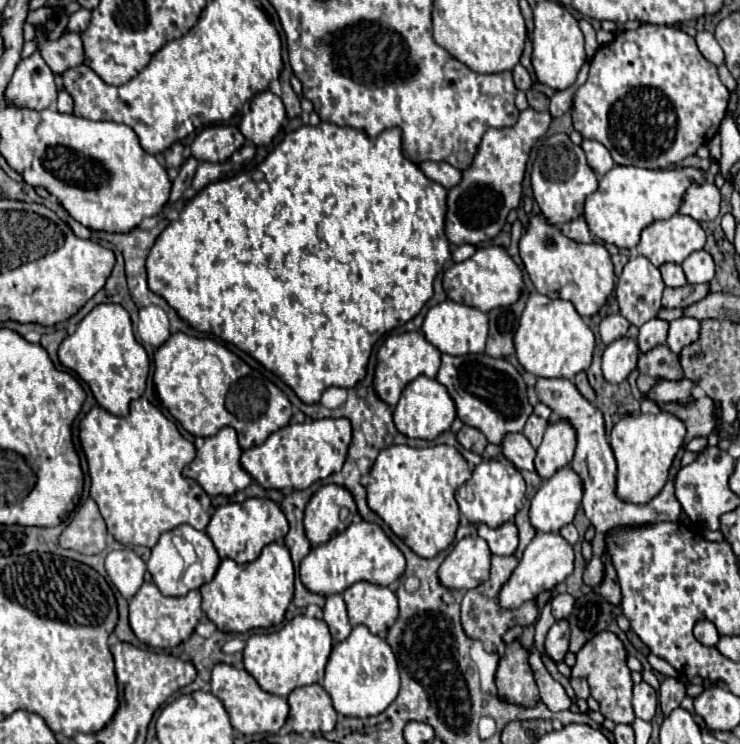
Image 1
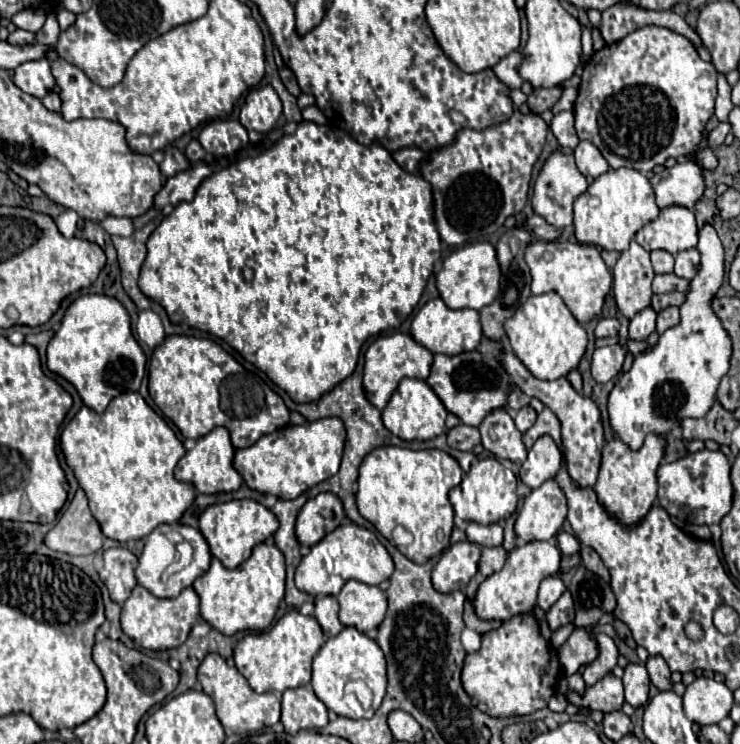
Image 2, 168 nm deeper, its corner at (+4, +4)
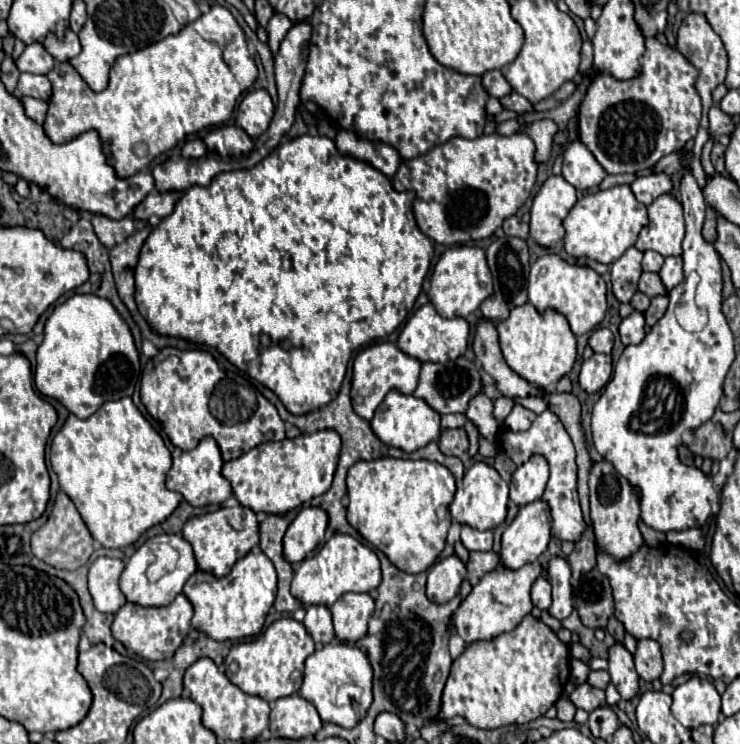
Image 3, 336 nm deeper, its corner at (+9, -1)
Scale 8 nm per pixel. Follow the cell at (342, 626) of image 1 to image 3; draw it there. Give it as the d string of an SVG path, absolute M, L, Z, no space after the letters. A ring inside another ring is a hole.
M307 606L307 614L303 620L303 626L311 634L311 638L317 644L329 644L335 640L333 624L331 624L331 612L327 606Z

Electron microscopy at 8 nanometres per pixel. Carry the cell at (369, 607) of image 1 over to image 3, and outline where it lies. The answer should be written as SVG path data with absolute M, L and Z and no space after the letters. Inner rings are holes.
M343 594L333 606L333 626L335 626L335 636L343 642L355 644L367 634L367 620L373 614L373 598L369 594Z

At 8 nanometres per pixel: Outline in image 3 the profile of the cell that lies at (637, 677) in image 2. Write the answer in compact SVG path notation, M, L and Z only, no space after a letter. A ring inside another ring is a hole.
M613 644L609 648L609 676L611 676L611 682L615 684L615 688L619 690L621 698L629 700L637 694L637 682L639 682L639 674L635 672L635 666L633 666L633 654L621 644Z

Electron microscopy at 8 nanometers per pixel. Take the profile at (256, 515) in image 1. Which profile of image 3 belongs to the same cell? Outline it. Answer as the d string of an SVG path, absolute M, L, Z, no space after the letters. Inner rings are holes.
M247 506L219 508L215 512L189 518L183 526L183 538L193 546L197 570L209 572L215 578L223 578L231 572L231 566L243 558L253 546L259 544L259 522L255 512Z

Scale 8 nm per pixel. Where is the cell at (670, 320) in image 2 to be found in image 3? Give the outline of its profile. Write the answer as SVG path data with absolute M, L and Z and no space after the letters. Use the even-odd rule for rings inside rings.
M655 296L651 298L651 306L645 310L645 320L647 320L647 326L653 326L667 310L667 302L669 298L667 296Z

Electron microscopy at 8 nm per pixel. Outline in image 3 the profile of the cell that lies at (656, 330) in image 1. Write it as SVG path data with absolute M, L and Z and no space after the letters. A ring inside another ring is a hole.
M633 310L627 318L623 318L621 326L619 326L619 334L621 334L621 342L627 344L639 344L645 338L645 318L641 312Z

